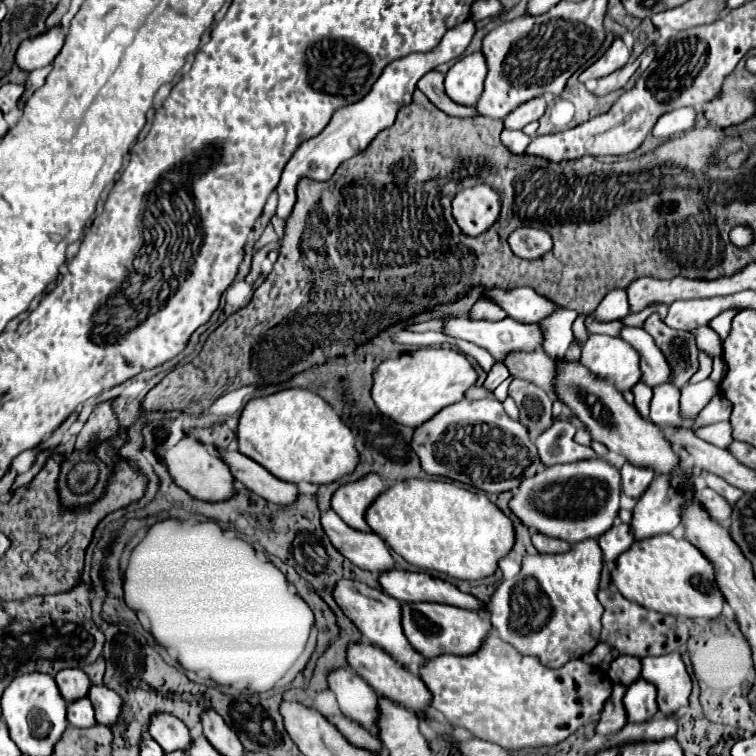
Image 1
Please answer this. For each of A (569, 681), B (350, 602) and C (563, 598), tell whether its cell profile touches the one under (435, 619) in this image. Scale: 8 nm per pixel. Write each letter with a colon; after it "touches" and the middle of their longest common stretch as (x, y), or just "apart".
A: touches (458, 654)
B: touches (406, 636)
C: touches (490, 623)

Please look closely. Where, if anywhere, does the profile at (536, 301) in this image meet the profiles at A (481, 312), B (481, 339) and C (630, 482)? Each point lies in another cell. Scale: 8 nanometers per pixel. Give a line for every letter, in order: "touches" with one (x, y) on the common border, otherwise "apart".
A: touches (495, 304)
B: touches (519, 320)
C: apart

